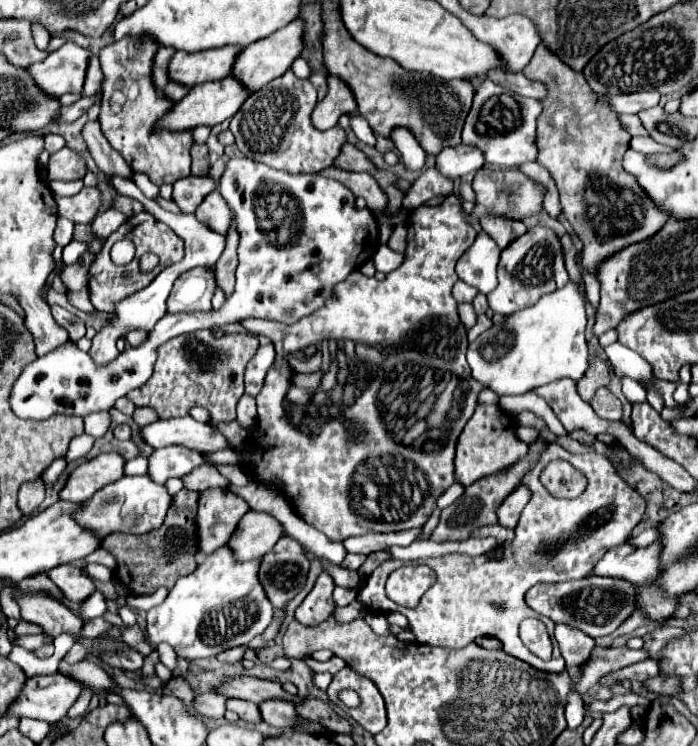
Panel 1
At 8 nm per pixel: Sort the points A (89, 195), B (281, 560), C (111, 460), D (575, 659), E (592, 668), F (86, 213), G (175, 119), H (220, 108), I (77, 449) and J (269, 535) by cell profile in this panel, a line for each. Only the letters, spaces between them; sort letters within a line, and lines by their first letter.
A F
B
C
D
E
G H
I
J

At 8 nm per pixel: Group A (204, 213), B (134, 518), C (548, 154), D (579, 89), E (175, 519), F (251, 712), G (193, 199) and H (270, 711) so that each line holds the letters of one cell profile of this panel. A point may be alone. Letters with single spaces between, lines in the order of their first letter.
A
B
C D
E
F
G
H

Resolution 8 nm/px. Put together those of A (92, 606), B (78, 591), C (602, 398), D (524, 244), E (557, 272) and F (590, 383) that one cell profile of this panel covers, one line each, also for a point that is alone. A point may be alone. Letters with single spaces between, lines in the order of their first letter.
A
B
C
D E
F

